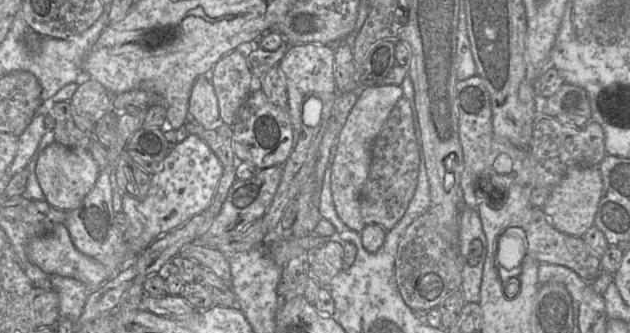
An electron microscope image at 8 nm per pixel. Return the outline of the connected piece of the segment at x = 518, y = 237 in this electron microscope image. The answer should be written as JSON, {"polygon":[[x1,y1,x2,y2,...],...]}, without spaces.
{"polygon":[[507,228,498,238,496,261,500,275,502,277,509,275,511,269,521,265,525,255,527,255,527,246,523,229]]}

